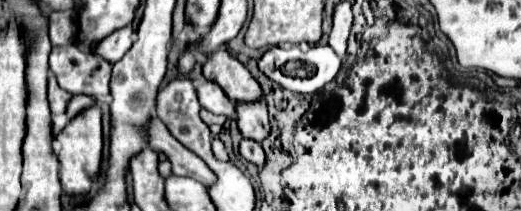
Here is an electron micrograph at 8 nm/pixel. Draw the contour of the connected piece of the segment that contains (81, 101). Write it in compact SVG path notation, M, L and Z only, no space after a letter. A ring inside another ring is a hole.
M76 95L76 97L70 101L66 115L68 115L68 119L74 119L80 111L84 111L84 109L88 109L88 107L92 107L92 105L96 105L94 99L90 99L90 97L86 97L86 95Z

